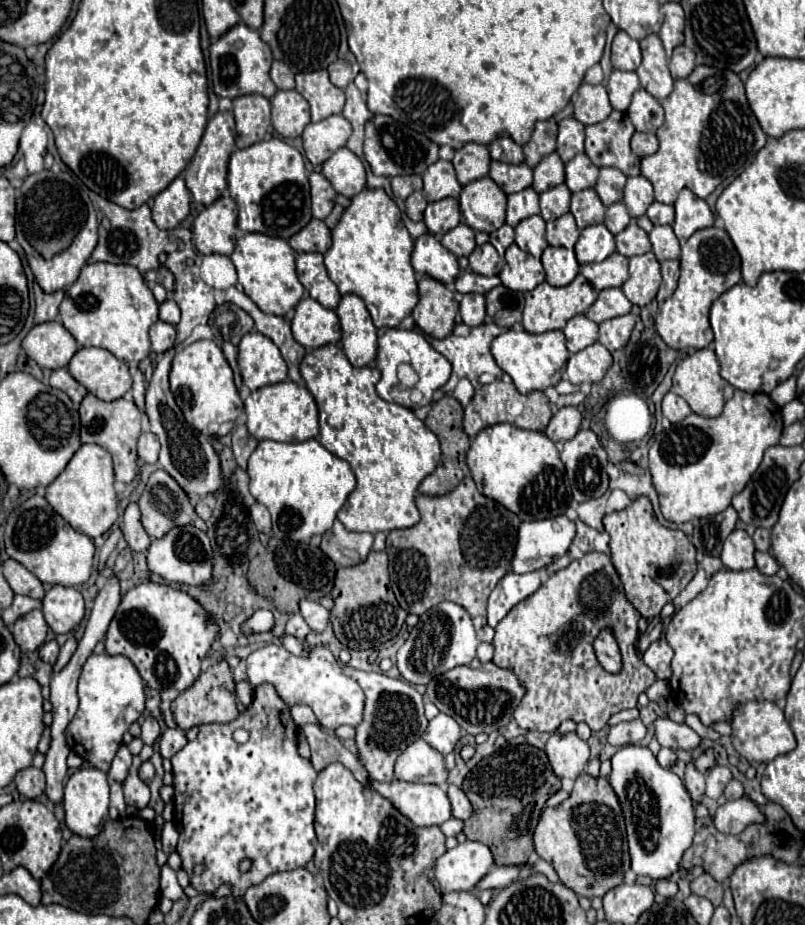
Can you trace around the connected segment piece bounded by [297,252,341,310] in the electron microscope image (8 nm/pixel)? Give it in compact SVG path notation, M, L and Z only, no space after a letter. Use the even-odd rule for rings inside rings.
M317 252L299 254L297 256L297 276L311 298L315 298L321 306L327 306L331 310L337 308L341 294L337 292L337 286L327 276L321 254Z

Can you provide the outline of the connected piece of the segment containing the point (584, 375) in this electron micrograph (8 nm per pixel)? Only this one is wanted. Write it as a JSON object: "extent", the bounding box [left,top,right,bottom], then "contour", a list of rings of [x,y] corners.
{"extent":[565,342,613,384],"contour":[[[595,342],[591,346],[579,350],[577,354],[571,354],[565,374],[571,384],[581,384],[581,382],[593,384],[593,382],[603,380],[611,362],[613,362],[611,352],[603,344]]]}

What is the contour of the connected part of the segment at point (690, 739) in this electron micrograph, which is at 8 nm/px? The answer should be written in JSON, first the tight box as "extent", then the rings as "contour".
{"extent":[655,716,701,750],"contour":[[[667,716],[655,720],[655,736],[661,746],[673,750],[693,750],[701,742],[701,738],[687,724],[679,724]]]}

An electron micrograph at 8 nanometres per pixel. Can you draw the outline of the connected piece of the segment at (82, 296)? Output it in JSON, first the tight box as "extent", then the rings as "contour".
{"extent":[59,262,159,360],"contour":[[[95,262],[85,264],[77,282],[67,288],[59,306],[61,322],[81,346],[105,348],[119,360],[137,360],[149,356],[149,326],[159,320],[157,300],[135,266]]]}

